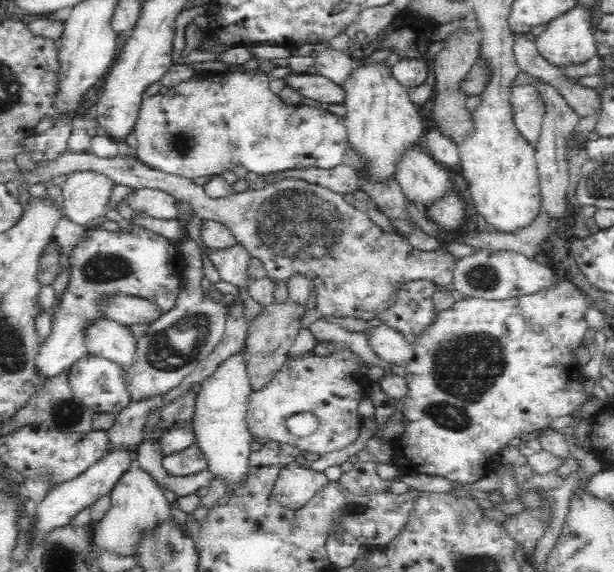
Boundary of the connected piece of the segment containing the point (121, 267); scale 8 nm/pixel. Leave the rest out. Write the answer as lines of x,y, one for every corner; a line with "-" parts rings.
87,226
82,241
79,242
72,250
69,257
69,277
68,284
63,288
62,294
59,294
59,301
55,309
48,310
51,316
50,326
51,333
48,338
42,340
36,358
36,367
43,376
52,378
64,374
66,370
88,354
86,347
86,328
100,318
106,318
104,309
98,306
102,304
104,298
112,294
126,294
135,297
144,297
154,300
158,303
158,308
162,312
169,311
176,304
178,294
181,290
181,284
185,275
185,264
181,252
173,248
168,238
144,230
139,226
134,226
133,231
122,233
122,231
109,231
101,226

